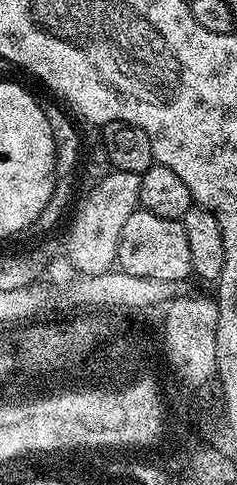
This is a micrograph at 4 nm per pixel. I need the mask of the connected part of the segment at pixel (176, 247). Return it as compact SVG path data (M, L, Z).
M137 210L129 214L125 227L121 229L118 267L124 272L145 279L186 280L192 275L189 262L189 241L185 239L185 226L182 220L157 218Z

